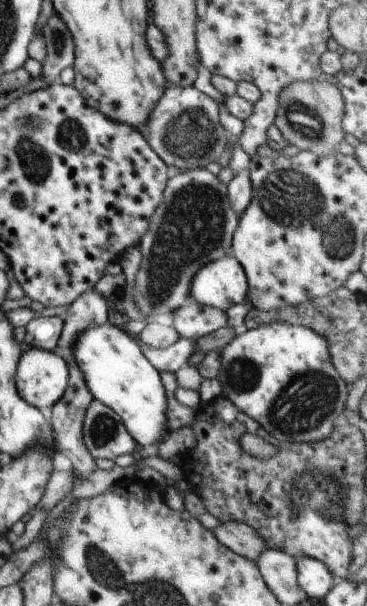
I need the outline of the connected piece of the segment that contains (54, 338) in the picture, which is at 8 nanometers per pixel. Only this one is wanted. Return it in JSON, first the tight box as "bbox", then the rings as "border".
{"bbox":[25,316,63,351],"border":[[[35,316],[25,326],[25,341],[32,348],[53,351],[57,346],[63,326],[63,317]]]}

